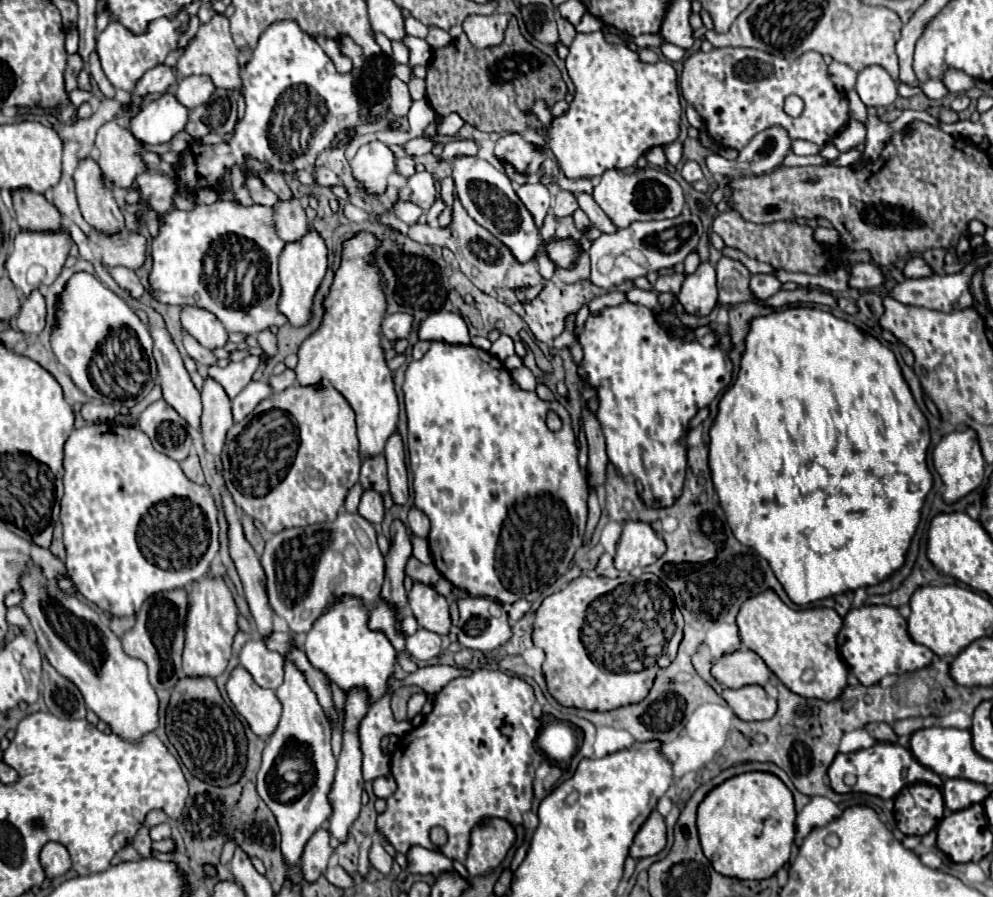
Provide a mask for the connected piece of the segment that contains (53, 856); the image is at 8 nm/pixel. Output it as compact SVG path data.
M50 841L50 843L46 843L42 847L40 863L42 863L48 879L56 879L56 877L64 875L72 867L66 847L60 845L60 843L54 843L54 841Z

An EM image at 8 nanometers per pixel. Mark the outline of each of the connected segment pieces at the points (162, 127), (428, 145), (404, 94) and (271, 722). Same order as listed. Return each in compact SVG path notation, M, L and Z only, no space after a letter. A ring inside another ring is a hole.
M162 93L158 99L138 109L130 121L130 131L142 143L162 145L186 127L186 115L188 109L174 97L174 93Z
M420 135L420 137L410 139L408 143L404 143L404 149L408 151L408 155L426 155L426 153L430 153L430 151L432 151L432 147L434 147L434 145L436 145L436 143L434 143L432 139L428 139L428 137Z
M392 75L388 81L388 89L390 89L390 111L396 117L404 117L412 105L408 85L404 81L400 81L396 75Z
M234 667L226 681L226 693L240 715L250 723L252 731L268 739L280 721L280 701L272 689L262 689L254 683L244 667Z

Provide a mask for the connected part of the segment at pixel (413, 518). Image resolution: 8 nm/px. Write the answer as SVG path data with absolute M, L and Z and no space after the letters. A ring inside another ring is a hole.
M412 507L408 511L408 525L410 525L410 531L418 537L428 537L428 531L430 531L430 519L416 507Z

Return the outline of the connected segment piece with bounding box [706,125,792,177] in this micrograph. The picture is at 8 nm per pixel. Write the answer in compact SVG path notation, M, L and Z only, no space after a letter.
M774 125L756 133L734 161L728 161L718 153L708 153L706 167L712 175L766 175L778 169L788 153L792 153L792 139L784 127Z

